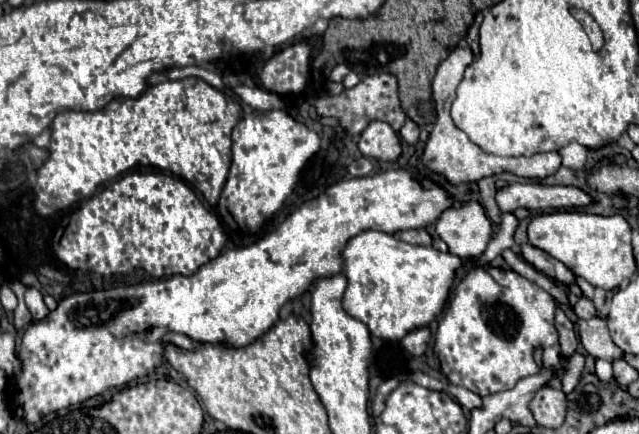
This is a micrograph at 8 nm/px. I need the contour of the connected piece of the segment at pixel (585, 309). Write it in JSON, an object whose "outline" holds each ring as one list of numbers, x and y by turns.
{"outline":[[583,296,583,298,579,298,579,302,573,306,573,310,575,310,575,314,577,314,579,318,583,318,583,320,589,320,589,318,593,318,593,316,597,314,597,310,595,310,593,302,591,302,591,300,587,300,585,296]]}

